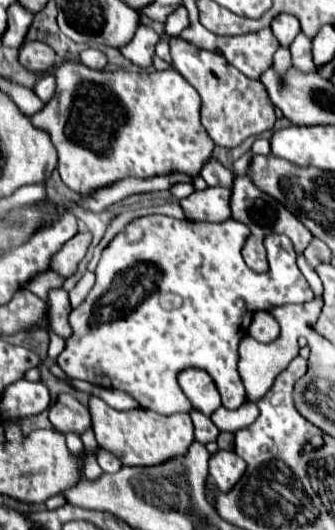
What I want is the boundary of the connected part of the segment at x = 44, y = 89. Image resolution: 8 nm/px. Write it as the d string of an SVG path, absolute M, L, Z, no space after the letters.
M52 74L44 76L44 78L34 86L34 92L40 96L40 100L50 102L50 98L52 98L54 92L56 92L56 78L54 78Z

